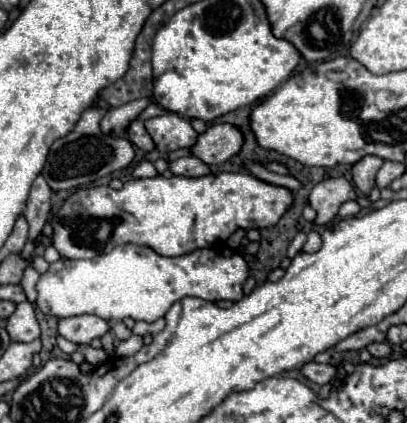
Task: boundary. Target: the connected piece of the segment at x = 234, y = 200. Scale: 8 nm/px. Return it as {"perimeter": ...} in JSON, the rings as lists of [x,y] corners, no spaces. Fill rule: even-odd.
{"perimeter":[[[217,173],[217,175],[205,175],[205,177],[151,177],[151,179],[131,179],[123,185],[123,189],[115,191],[111,187],[90,187],[77,189],[53,215],[53,247],[61,253],[61,257],[67,259],[93,259],[99,253],[109,253],[113,247],[123,243],[133,245],[147,245],[155,249],[159,255],[165,257],[177,257],[191,253],[201,247],[209,247],[215,241],[225,241],[233,231],[237,229],[263,229],[273,227],[277,221],[289,211],[289,205],[293,205],[293,193],[287,187],[277,187],[271,183],[265,183],[249,173]],[[87,219],[87,227],[97,221],[107,221],[111,225],[111,231],[107,239],[99,239],[97,233],[83,233],[83,223]]]}

